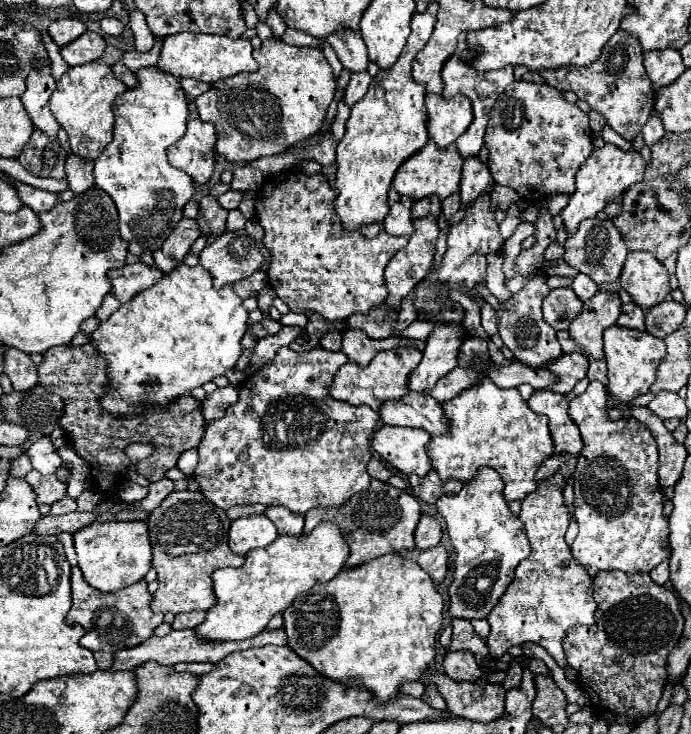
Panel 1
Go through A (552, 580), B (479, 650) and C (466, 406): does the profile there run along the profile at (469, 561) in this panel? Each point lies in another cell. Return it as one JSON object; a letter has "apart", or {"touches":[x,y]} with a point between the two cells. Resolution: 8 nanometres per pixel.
{"A":{"touches":[517,565]},"B":{"touches":[462,618]},"C":{"touches":[496,473]}}

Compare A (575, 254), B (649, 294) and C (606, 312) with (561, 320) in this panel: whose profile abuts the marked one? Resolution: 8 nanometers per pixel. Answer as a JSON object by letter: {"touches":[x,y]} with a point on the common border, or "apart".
{"A":"apart","B":"apart","C":{"touches":[576,316]}}

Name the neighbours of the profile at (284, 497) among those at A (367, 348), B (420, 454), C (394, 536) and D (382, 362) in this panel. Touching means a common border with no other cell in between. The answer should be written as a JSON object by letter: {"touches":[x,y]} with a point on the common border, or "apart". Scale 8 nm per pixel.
{"A":{"touches":[345,354]},"B":{"touches":[370,438]},"C":{"touches":[341,503]},"D":{"touches":[342,400]}}

